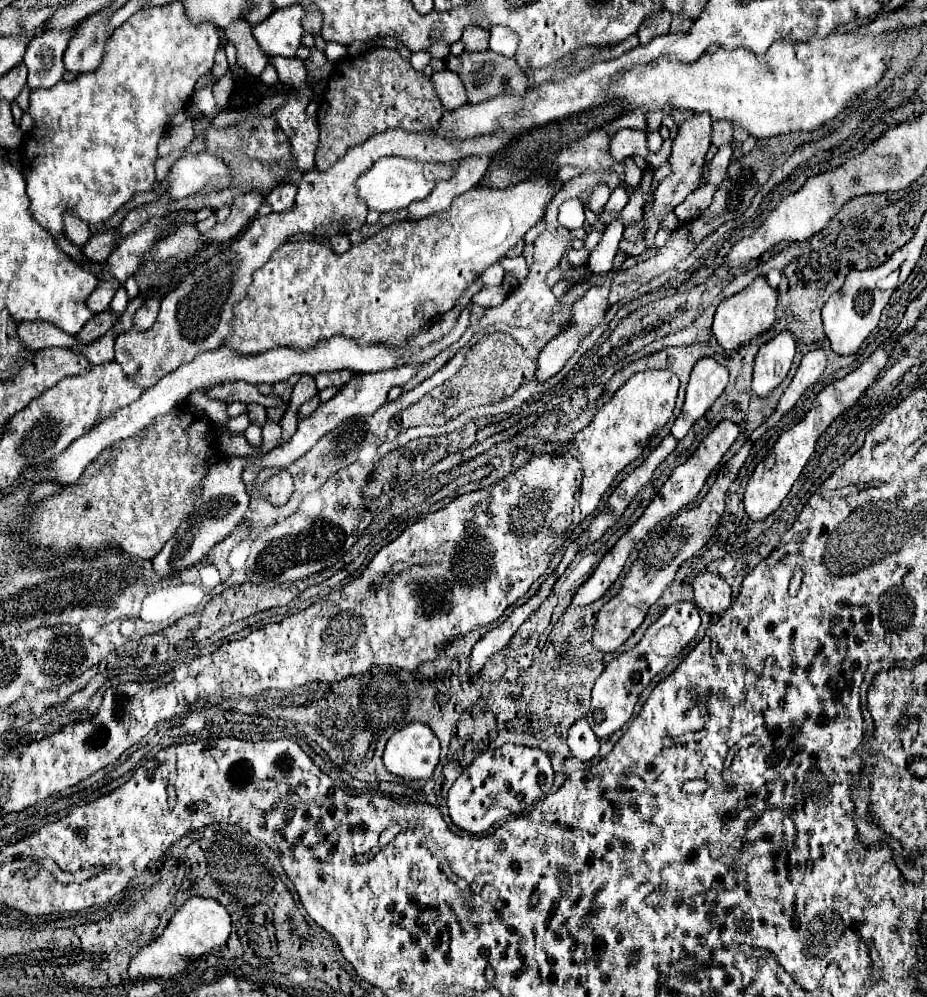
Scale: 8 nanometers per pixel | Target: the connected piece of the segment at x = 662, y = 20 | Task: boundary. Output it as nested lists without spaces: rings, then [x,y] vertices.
[[[660,11],[660,15],[652,15],[652,19],[644,19],[644,23],[640,25],[640,31],[636,33],[640,43],[648,43],[650,39],[658,37],[658,35],[666,35],[668,33],[668,27],[670,27],[670,11]]]

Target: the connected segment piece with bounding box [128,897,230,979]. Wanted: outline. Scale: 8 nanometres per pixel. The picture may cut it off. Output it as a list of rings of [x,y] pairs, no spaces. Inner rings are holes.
[[[192,897],[172,915],[164,933],[156,941],[152,941],[150,945],[140,949],[140,953],[132,959],[132,963],[128,967],[128,975],[130,975],[130,979],[140,979],[140,977],[170,979],[176,973],[184,971],[188,967],[188,963],[194,961],[196,957],[206,955],[214,949],[220,949],[228,941],[228,935],[230,935],[228,911],[214,899]]]

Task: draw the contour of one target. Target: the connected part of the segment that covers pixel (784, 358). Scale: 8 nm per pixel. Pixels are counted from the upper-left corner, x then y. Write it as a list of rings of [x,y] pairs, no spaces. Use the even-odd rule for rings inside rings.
[[[784,329],[758,349],[752,375],[752,389],[758,397],[768,395],[784,381],[794,359],[794,347],[796,343],[792,331]]]

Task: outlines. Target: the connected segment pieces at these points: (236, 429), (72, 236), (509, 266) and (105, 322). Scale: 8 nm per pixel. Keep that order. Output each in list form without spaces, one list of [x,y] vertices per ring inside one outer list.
[[[242,413],[242,415],[234,417],[234,419],[228,419],[226,429],[228,429],[230,433],[244,433],[244,429],[246,429],[248,425],[250,425],[250,419],[248,419],[246,413]]]
[[[66,215],[64,217],[64,235],[66,235],[66,239],[70,239],[74,245],[78,245],[82,249],[90,239],[90,227],[86,221],[78,219],[76,215]]]
[[[522,255],[512,259],[504,257],[500,260],[500,263],[505,272],[516,275],[519,283],[524,282],[526,275],[528,275],[528,267]]]
[[[104,311],[104,313],[96,313],[86,325],[84,325],[84,329],[76,335],[80,341],[84,341],[84,343],[92,343],[92,341],[96,341],[98,337],[102,337],[112,325],[114,325],[114,321],[116,321],[116,315],[112,313],[112,311]]]

